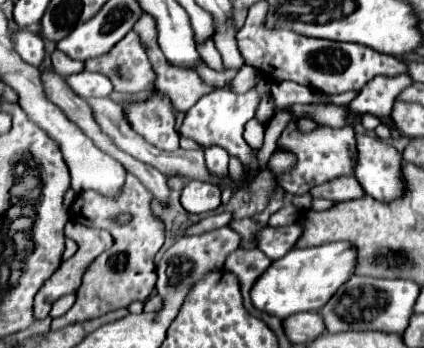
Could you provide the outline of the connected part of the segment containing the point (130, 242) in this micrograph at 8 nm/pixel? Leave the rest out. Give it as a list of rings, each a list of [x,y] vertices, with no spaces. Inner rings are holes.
[[[126,173],[124,187],[116,197],[106,197],[96,191],[80,193],[80,211],[76,199],[70,209],[72,217],[88,227],[100,227],[110,231],[110,235],[114,237],[114,245],[90,263],[90,267],[82,277],[82,285],[76,291],[76,303],[72,305],[72,309],[62,317],[52,319],[54,331],[68,327],[72,323],[82,323],[100,317],[104,313],[128,307],[132,301],[146,301],[150,297],[156,283],[154,255],[164,245],[164,237],[166,237],[164,223],[160,217],[152,213],[150,203],[152,203],[152,193],[132,173]],[[116,213],[130,213],[134,215],[134,219],[128,225],[118,225],[112,219]]]

